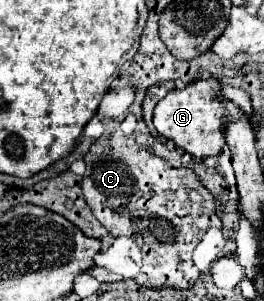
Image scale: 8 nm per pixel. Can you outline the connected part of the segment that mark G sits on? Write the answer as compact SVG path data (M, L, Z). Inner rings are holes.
M215 78L195 80L187 84L183 90L171 90L163 100L157 102L153 112L155 130L175 142L177 148L189 152L193 158L205 158L219 154L225 144L225 120L233 120L233 112L223 106L219 82Z

